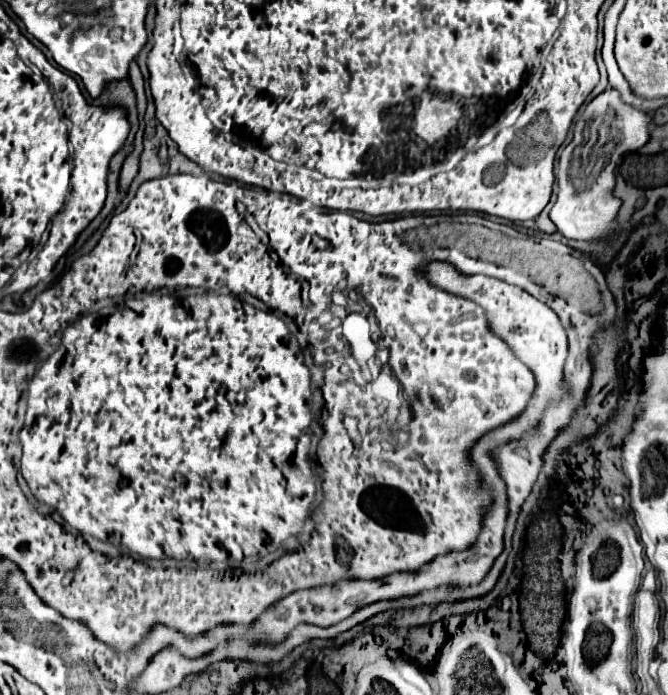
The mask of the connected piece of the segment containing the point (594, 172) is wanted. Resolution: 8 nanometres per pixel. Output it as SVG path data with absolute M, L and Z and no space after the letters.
M615 89L595 97L575 123L575 137L563 149L557 171L559 199L551 209L551 221L569 239L599 239L615 231L613 219L621 201L611 195L615 185L615 165L623 153L643 147L649 139L649 115L625 105Z

